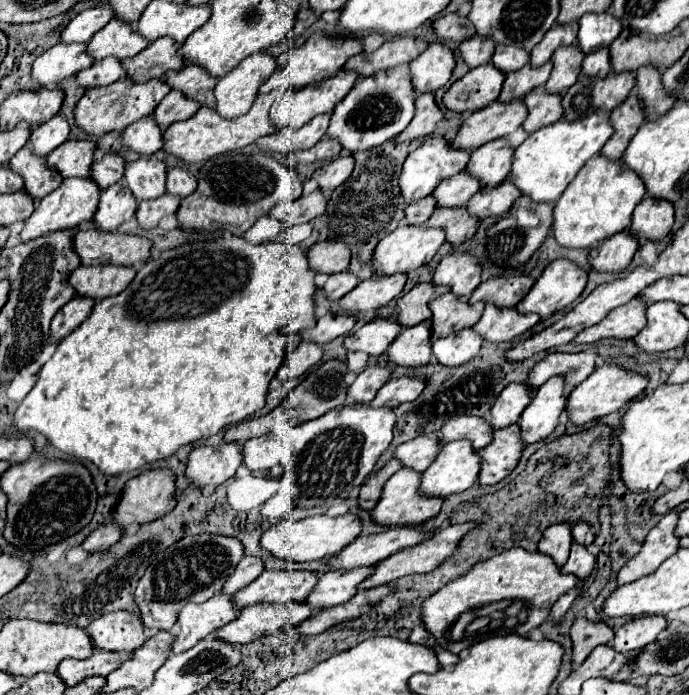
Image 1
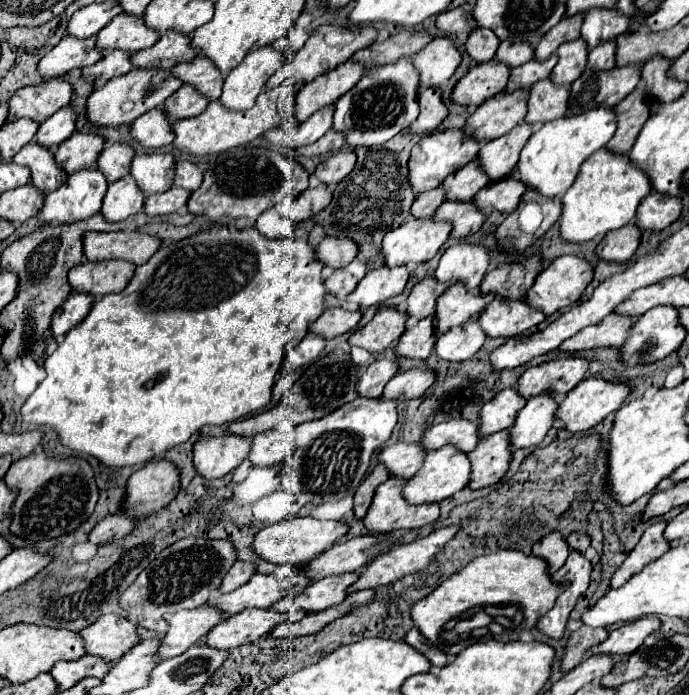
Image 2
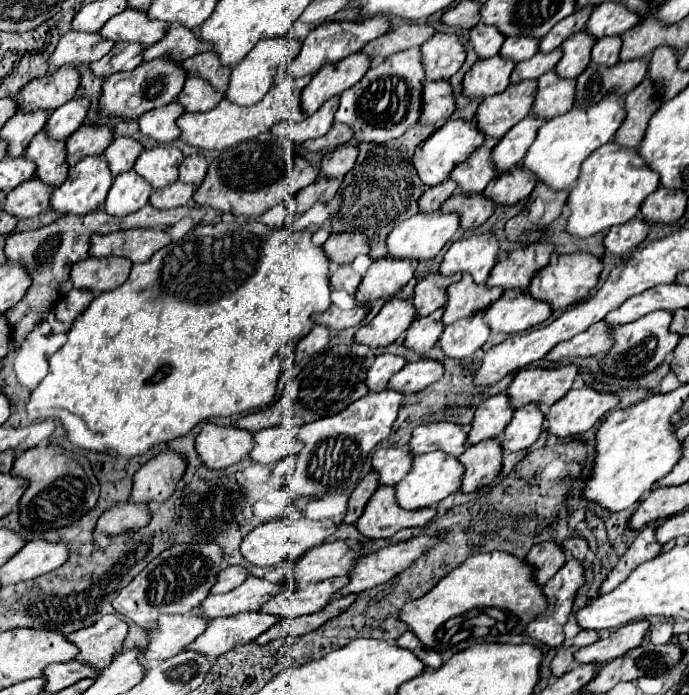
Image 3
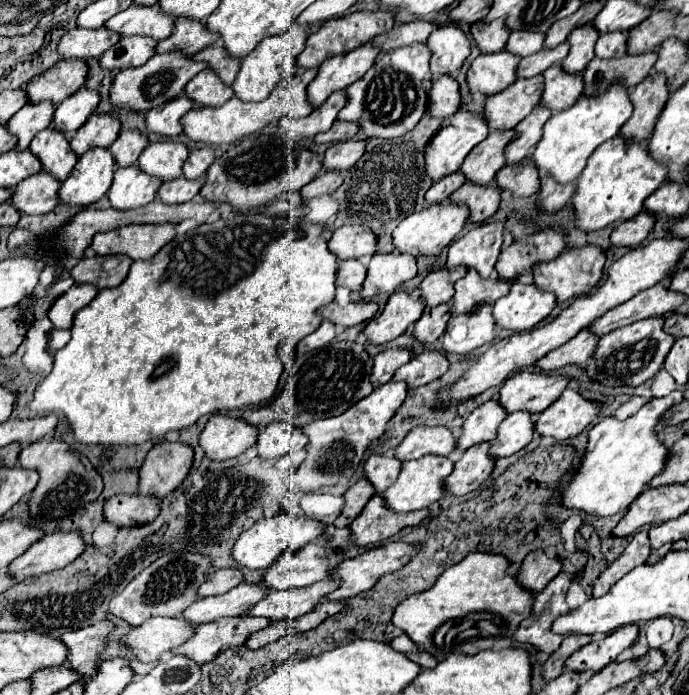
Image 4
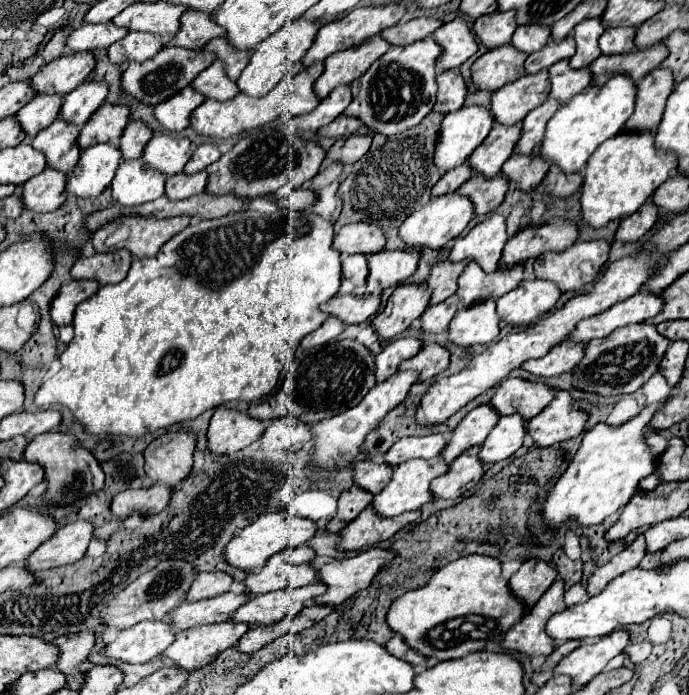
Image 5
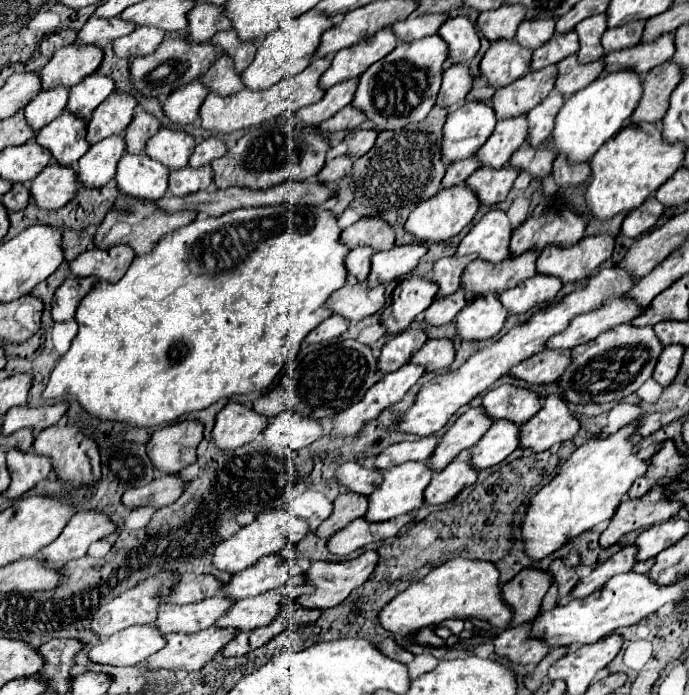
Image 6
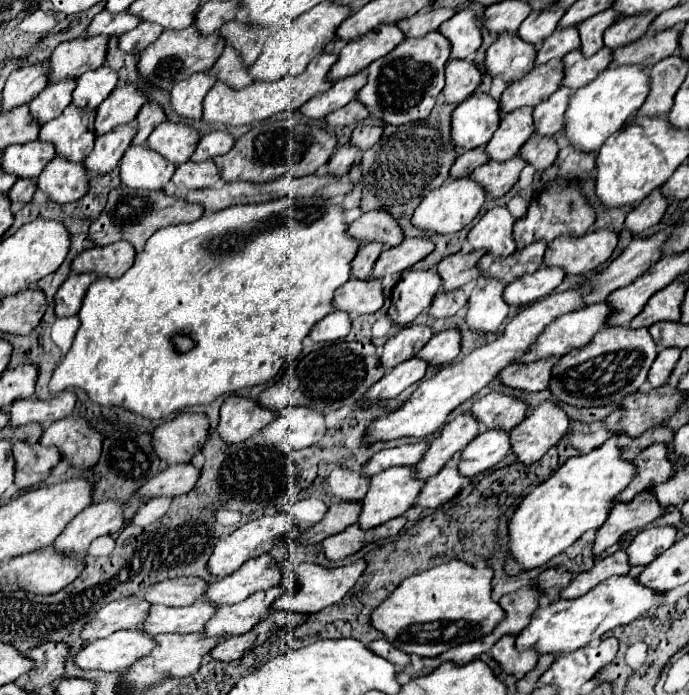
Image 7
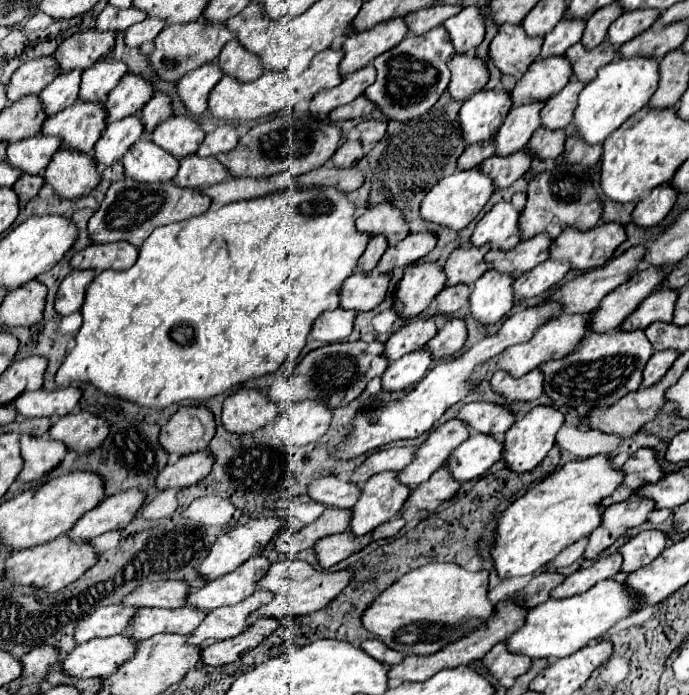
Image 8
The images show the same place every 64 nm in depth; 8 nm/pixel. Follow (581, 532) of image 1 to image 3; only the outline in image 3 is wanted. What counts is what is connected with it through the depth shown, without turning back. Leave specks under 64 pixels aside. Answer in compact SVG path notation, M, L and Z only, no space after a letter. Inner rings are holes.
M578 536L566 538L560 546L562 546L562 550L564 550L570 558L574 558L574 560L578 560L578 562L584 562L586 552L588 552L588 544L586 544L582 538L578 538Z

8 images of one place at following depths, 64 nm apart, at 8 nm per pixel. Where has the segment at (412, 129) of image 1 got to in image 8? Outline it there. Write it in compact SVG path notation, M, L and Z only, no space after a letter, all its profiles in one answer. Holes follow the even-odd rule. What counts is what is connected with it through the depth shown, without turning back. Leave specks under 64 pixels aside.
M454 54L448 66L452 72L452 82L448 86L448 92L458 100L466 100L478 90L482 90L490 78L486 62L478 56Z

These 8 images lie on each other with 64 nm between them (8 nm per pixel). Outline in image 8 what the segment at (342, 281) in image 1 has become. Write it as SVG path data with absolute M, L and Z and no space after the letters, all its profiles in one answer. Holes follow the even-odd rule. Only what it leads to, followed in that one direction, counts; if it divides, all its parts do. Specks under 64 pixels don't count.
M380 234L374 236L374 238L368 242L364 254L360 256L358 268L360 268L362 272L372 272L372 270L378 266L378 262L380 262L382 254L386 252L386 248L388 248L388 240L386 240L384 236L380 236Z

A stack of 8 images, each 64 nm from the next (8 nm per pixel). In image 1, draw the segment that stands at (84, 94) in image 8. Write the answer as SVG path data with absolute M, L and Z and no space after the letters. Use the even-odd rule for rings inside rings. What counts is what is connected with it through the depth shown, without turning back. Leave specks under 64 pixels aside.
M56 114L48 122L36 126L32 130L32 136L30 136L26 146L32 148L36 154L46 156L54 148L58 148L62 142L66 142L68 134L70 134L70 124L68 124L66 116L64 114Z

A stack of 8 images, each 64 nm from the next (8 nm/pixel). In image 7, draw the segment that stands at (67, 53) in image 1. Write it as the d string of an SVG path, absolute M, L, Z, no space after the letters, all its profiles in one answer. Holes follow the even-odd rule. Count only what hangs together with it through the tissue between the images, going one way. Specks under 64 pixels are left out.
M102 10L90 22L90 26L86 30L86 36L98 36L98 34L104 34L104 36L114 36L116 34L116 36L120 36L120 34L128 32L130 28L136 28L140 22L142 22L140 16L134 16L130 12L112 14L112 12Z

